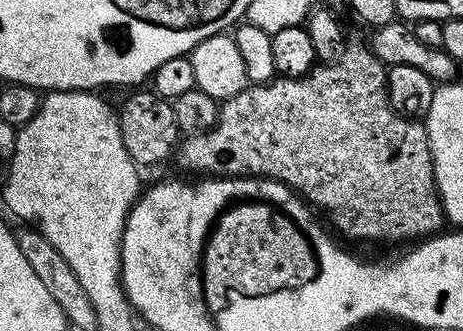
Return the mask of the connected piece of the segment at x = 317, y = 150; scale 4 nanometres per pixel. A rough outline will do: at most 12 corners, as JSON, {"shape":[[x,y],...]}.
{"shape":[[370,46],[222,100],[173,159],[275,179],[344,240],[445,227]]}

